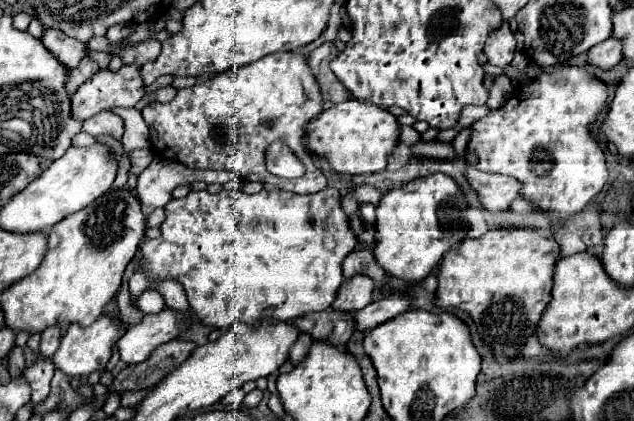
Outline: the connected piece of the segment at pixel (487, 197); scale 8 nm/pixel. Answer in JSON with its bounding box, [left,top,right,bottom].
[467,168,521,210]

